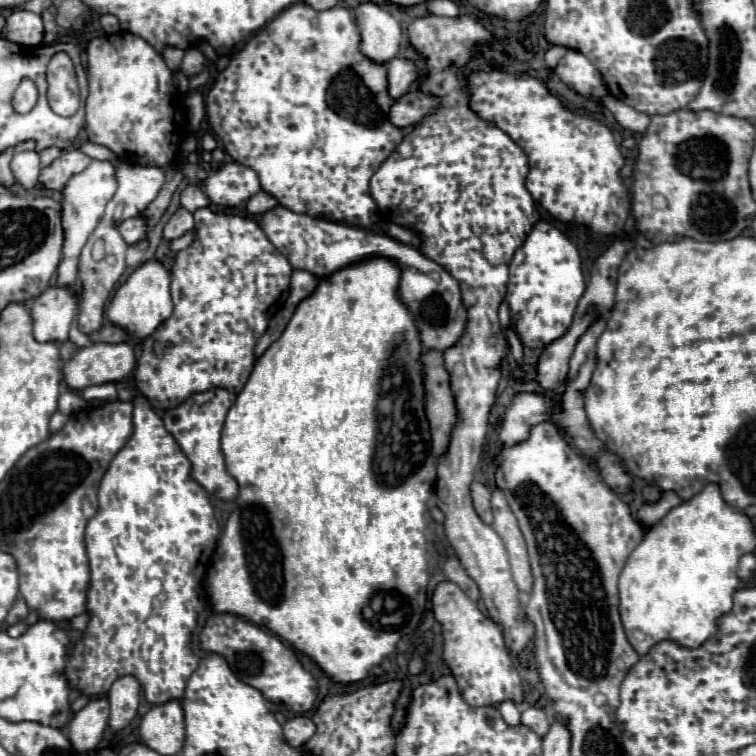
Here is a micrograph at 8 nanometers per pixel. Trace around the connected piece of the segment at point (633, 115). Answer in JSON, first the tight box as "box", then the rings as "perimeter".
{"box":[603,95,649,133],"perimeter":[[[613,95],[603,97],[603,107],[609,109],[615,115],[615,119],[619,121],[619,125],[629,129],[631,133],[645,133],[647,127],[649,127],[649,115],[631,109],[629,105],[615,99]]]}

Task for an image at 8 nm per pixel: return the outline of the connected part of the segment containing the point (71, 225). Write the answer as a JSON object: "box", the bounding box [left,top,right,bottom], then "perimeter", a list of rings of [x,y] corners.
{"box":[55,161,117,297],"perimeter":[[[91,161],[91,165],[73,175],[65,187],[61,189],[61,225],[63,225],[63,259],[59,263],[57,269],[57,279],[55,285],[57,287],[67,287],[75,297],[79,297],[79,289],[77,289],[77,259],[79,253],[89,237],[89,233],[97,227],[97,223],[101,221],[101,215],[105,213],[105,205],[107,201],[113,197],[117,189],[117,181],[113,175],[113,165],[109,161]]]}

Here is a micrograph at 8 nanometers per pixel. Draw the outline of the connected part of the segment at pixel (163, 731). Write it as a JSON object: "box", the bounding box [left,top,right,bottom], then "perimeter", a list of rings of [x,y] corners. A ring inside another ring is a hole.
{"box":[139,701,185,755],"perimeter":[[[179,701],[151,707],[139,725],[141,743],[159,755],[177,755],[185,741],[185,723]]]}

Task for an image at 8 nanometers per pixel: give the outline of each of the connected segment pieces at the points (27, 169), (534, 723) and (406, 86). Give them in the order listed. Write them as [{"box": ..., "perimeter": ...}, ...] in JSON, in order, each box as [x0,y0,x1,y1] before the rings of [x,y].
[{"box":[11,151,39,189],"perimeter":[[[37,151],[15,153],[11,161],[11,171],[15,175],[15,181],[21,183],[25,189],[35,187],[39,177],[39,153]]]},{"box":[521,707,549,737],"perimeter":[[[529,707],[521,713],[521,723],[525,727],[529,727],[533,733],[537,733],[539,737],[543,737],[549,731],[549,719],[545,715],[545,711],[541,711],[539,707]]]},{"box":[387,57,417,99],"perimeter":[[[395,57],[387,63],[387,81],[389,81],[387,91],[393,99],[399,99],[401,95],[405,95],[411,89],[415,79],[417,79],[417,71],[411,61]]]}]

